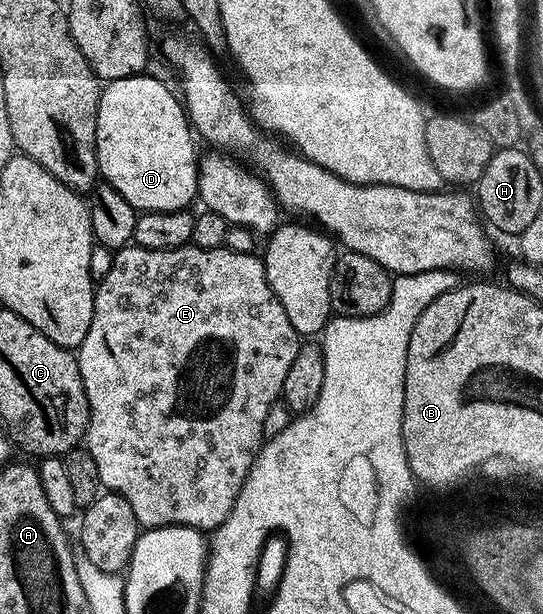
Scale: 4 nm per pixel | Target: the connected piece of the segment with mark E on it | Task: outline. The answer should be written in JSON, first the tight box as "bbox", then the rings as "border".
{"bbox":[76,244,302,531],"border":[[[138,244],[125,245],[115,250],[116,258],[107,273],[95,286],[94,311],[90,319],[90,331],[82,339],[76,353],[76,362],[82,375],[82,383],[88,400],[88,431],[86,448],[98,467],[101,486],[109,493],[122,495],[130,503],[138,523],[144,529],[161,529],[167,525],[188,525],[192,529],[211,531],[219,527],[230,515],[238,493],[252,470],[252,464],[266,440],[264,424],[272,404],[282,397],[287,373],[294,367],[295,357],[302,346],[301,334],[294,331],[282,303],[274,295],[266,279],[264,262],[256,253],[238,253],[233,249],[203,249],[186,244],[177,249],[147,249]]]}

